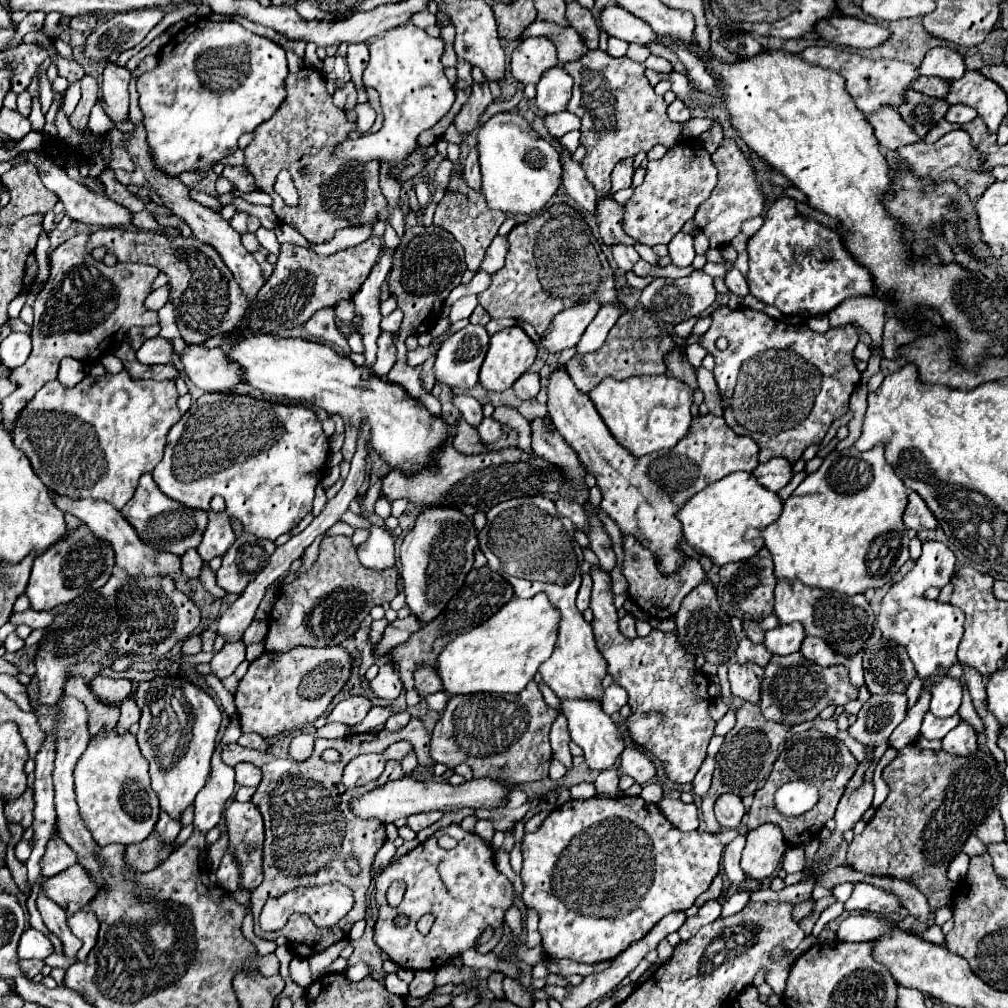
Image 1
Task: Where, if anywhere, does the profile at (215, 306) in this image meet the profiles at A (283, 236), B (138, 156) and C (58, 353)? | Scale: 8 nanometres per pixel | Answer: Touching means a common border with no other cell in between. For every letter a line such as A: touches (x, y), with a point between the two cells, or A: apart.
A: apart
B: touches (225, 265)
C: touches (141, 263)

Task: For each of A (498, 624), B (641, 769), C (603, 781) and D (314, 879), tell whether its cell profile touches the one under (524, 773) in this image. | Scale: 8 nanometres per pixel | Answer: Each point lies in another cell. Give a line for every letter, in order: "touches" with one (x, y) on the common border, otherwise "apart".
A: touches (491, 692)
B: apart
C: apart
D: touches (430, 747)

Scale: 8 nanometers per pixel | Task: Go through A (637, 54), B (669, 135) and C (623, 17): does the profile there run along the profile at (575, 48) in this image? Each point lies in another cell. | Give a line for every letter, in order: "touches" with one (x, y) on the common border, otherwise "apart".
A: apart
B: touches (575, 59)
C: apart

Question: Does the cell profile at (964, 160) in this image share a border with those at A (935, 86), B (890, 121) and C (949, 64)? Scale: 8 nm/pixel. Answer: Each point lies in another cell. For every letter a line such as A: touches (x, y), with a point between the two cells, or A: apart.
A: apart
B: touches (908, 143)
C: apart

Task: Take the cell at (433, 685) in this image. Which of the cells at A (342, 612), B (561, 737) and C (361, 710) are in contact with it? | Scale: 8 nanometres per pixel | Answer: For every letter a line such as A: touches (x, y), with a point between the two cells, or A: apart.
A: apart
B: apart
C: apart

